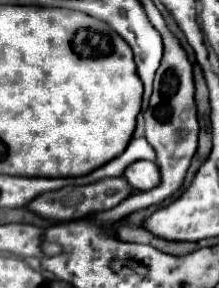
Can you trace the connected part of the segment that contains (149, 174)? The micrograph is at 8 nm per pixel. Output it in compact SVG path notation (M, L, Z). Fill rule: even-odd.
M134 161L126 167L126 181L140 191L150 191L160 183L160 169L154 161Z

